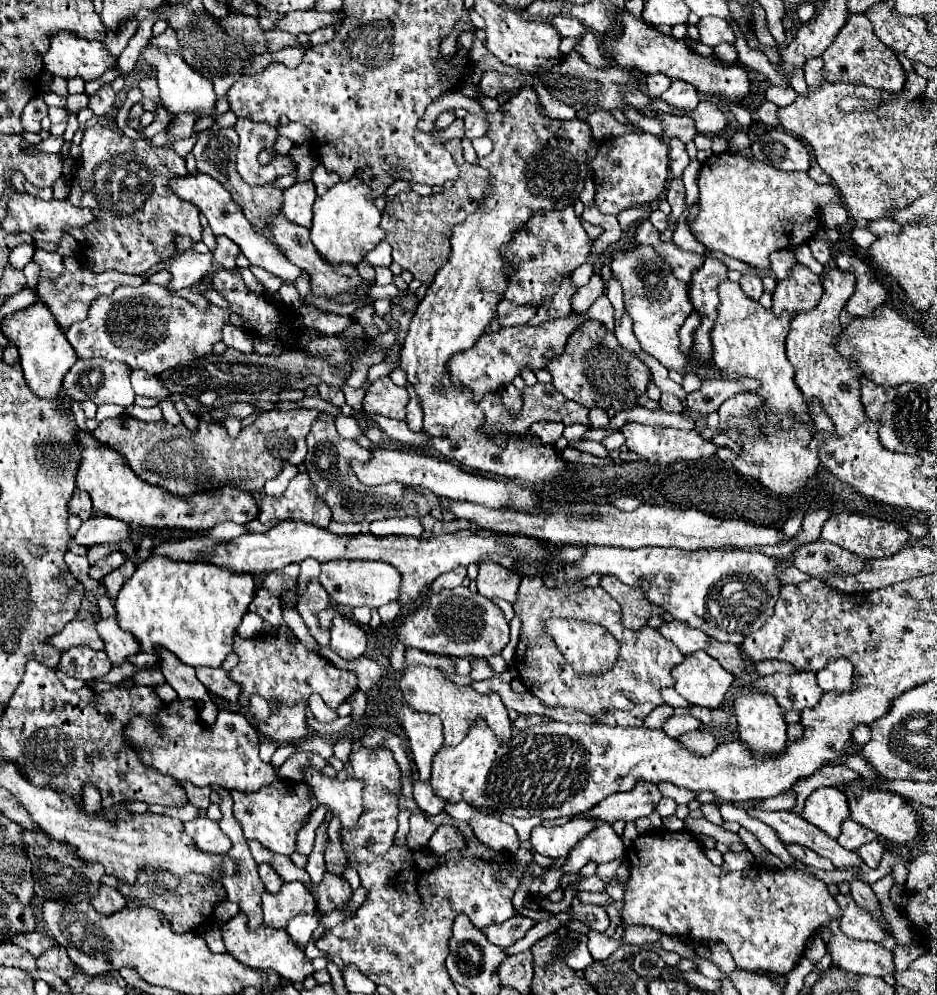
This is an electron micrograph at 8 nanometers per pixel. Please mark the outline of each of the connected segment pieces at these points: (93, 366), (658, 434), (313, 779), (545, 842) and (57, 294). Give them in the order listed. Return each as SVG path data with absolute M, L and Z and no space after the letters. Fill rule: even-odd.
M98 358L92 360L78 360L68 374L62 380L62 390L70 400L92 400L94 404L120 404L120 406L130 406L134 404L134 390L128 382L128 368L120 366L120 362L102 362Z
M626 422L620 432L626 438L626 446L640 454L650 464L672 464L674 460L698 460L698 458L710 458L710 454L716 452L716 444L710 440L704 440L694 430L676 430L676 428L662 428L662 426L644 426L638 422Z
M304 770L304 782L312 788L318 804L326 804L328 812L340 818L342 828L352 826L362 814L362 782L352 778L340 782L338 778L322 776L320 770Z
M574 816L570 822L566 822L560 828L536 826L530 834L532 852L554 858L554 860L566 858L568 852L572 850L572 846L580 838L584 838L594 826L596 826L596 822L588 822L588 818L584 818L584 816Z
M80 268L74 274L64 272L60 276L54 276L52 272L44 270L44 272L40 272L38 294L40 294L42 302L48 304L48 308L56 316L58 324L62 326L62 330L66 330L68 326L72 326L72 322L78 322L78 320L88 316L92 298L98 298L100 294L112 294L112 290L116 290L118 286L138 286L138 284L144 284L144 282L146 282L144 276L130 276L130 274L122 274L122 272L116 272L116 270L94 274L90 270L82 270Z

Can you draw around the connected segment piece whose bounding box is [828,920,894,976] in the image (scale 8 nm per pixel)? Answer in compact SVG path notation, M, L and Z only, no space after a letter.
M832 920L828 926L832 930L828 950L834 966L858 976L886 976L894 972L894 956L890 950L876 942L856 942L844 938L836 920Z

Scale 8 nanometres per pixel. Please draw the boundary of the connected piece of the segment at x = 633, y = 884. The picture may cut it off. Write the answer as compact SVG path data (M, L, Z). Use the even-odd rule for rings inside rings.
M658 830L654 834L638 836L626 850L626 860L630 864L630 880L624 888L624 907L620 914L624 928L630 924L650 924L668 936L720 940L728 946L736 966L744 970L788 974L800 960L806 942L816 934L820 922L828 924L832 918L840 918L840 906L830 896L826 884L812 874L794 868L772 872L760 864L740 872L724 872L706 858L702 844L688 830Z

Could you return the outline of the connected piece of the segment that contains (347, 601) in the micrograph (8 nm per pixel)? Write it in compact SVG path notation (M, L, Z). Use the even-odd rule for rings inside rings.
M326 562L322 564L320 584L328 590L334 604L342 606L368 606L380 608L398 598L400 588L400 574L396 574L394 566L386 562Z

